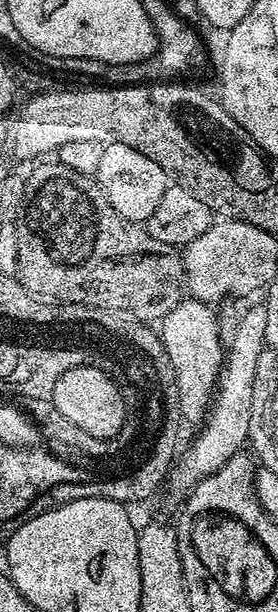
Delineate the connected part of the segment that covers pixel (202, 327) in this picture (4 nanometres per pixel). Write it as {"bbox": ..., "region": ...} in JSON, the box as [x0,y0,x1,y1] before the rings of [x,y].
{"bbox":[159,298,223,424],"region":[[[186,298],[167,317],[160,320],[159,336],[171,357],[171,367],[179,389],[179,409],[186,424],[200,424],[206,418],[215,398],[215,388],[223,370],[223,336],[218,316],[208,303]]]}

